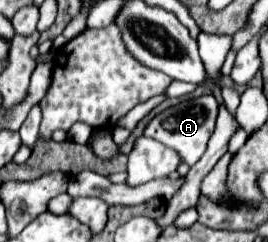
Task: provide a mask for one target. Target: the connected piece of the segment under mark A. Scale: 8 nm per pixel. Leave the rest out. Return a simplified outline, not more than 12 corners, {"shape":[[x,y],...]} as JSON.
{"shape":[[213,94],[155,116],[145,136],[199,162],[217,120]]}

